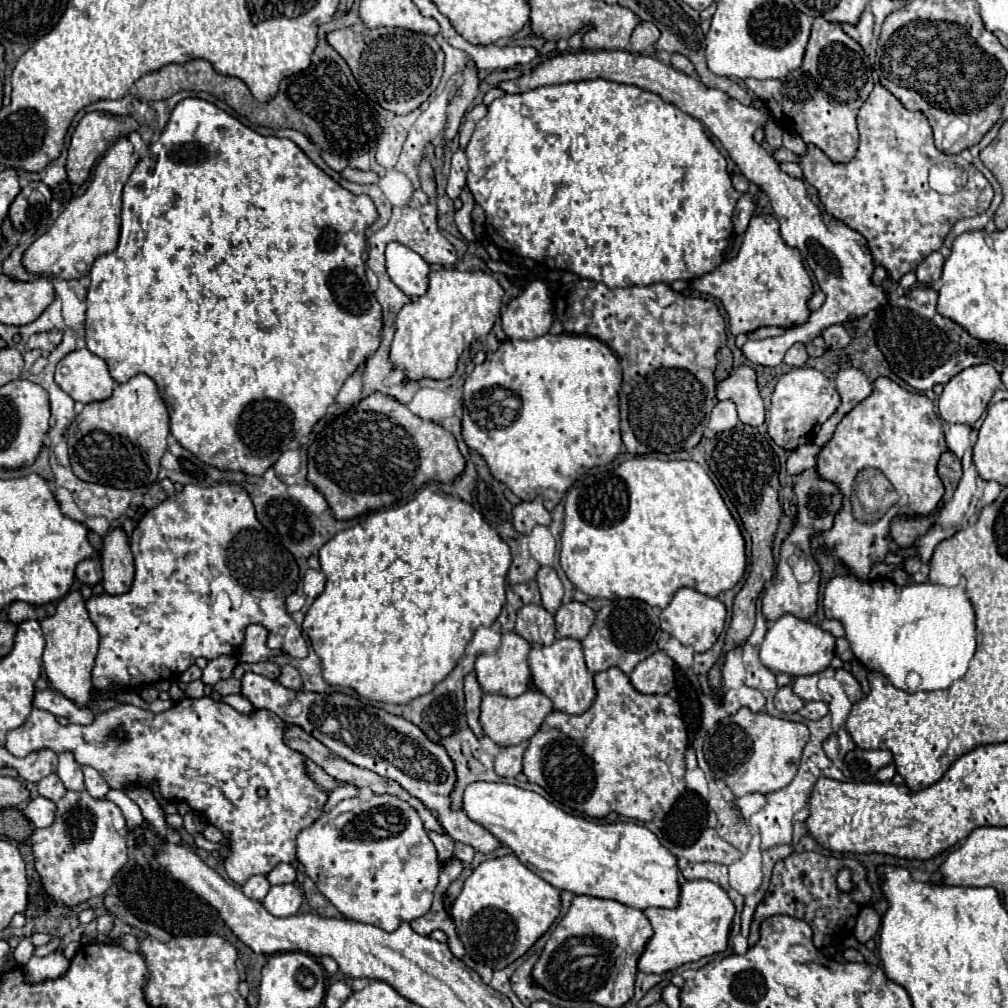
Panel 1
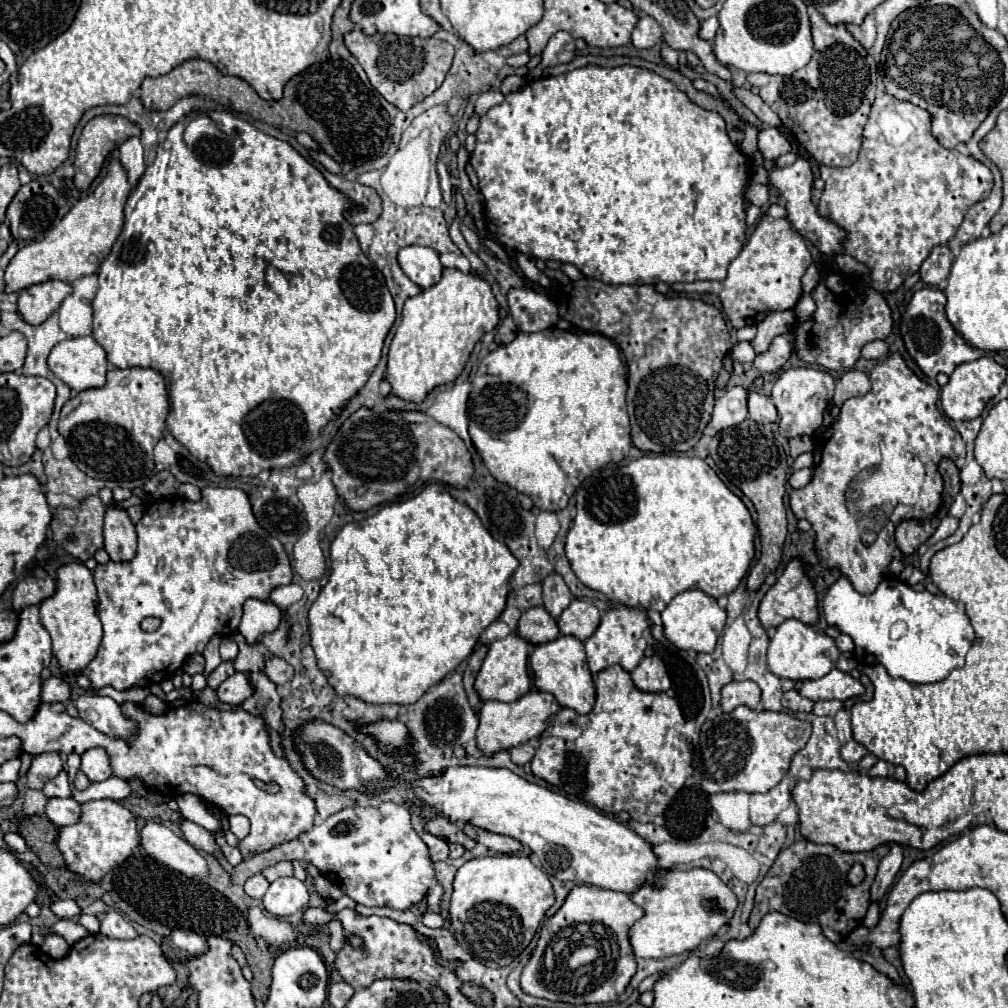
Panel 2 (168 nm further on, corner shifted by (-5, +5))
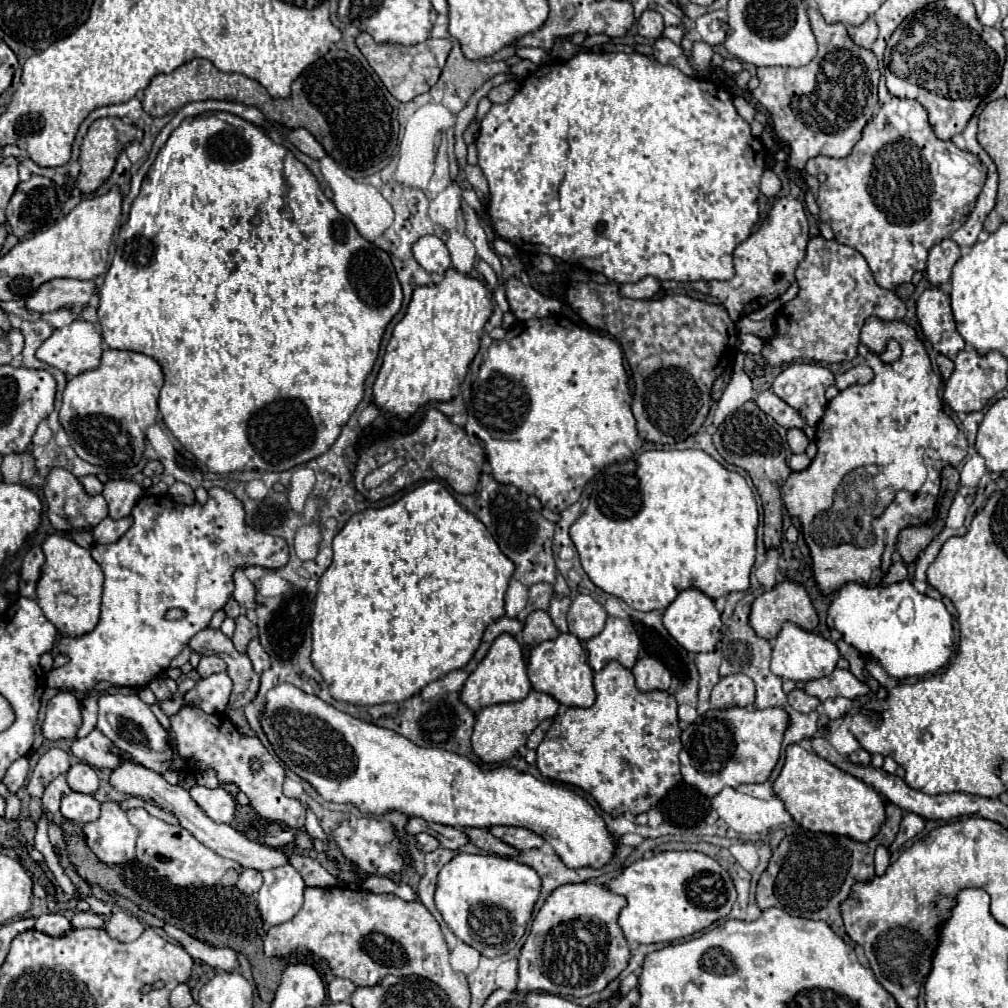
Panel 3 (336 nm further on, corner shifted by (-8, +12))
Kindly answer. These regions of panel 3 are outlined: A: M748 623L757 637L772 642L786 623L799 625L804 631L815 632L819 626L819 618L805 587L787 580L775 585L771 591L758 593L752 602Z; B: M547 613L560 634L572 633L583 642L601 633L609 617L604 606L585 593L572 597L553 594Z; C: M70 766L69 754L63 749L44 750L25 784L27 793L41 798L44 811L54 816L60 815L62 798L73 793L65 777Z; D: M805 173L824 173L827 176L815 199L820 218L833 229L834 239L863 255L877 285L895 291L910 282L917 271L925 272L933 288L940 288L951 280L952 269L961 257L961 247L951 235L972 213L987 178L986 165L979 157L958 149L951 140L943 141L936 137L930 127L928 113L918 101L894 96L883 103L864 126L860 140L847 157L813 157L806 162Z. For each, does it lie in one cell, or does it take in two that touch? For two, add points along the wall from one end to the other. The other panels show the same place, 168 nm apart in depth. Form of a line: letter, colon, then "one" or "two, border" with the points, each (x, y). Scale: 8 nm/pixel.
A: one
B: two, border (572, 597), (566, 614), (566, 624), (569, 631)
C: two, border (64, 776), (62, 774), (56, 776), (45, 787), (41, 797)
D: two, border (950, 238), (945, 237), (928, 252), (925, 271)

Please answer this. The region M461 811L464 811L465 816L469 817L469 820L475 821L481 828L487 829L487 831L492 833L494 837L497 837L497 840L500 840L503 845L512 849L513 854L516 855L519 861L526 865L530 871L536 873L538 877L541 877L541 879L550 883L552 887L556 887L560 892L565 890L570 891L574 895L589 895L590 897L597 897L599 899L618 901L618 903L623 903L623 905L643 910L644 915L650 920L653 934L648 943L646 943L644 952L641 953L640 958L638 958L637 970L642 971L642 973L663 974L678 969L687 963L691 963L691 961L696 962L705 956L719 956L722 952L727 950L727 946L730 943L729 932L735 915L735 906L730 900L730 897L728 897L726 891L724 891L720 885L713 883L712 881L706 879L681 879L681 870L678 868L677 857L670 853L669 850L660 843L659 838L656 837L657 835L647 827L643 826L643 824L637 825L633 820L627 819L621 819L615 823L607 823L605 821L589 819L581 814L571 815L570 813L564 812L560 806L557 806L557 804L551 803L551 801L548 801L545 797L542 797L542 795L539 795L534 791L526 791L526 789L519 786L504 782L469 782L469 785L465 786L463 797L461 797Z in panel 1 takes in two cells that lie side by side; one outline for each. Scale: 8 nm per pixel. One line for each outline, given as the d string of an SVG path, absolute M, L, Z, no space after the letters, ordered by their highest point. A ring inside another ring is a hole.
M469 782L461 797L461 811L464 811L469 820L487 829L503 845L512 849L513 854L530 871L560 892L565 890L574 895L589 895L599 899L618 901L623 905L641 910L648 907L670 909L678 902L681 870L678 868L677 857L670 853L660 843L657 835L643 824L637 825L633 820L627 819L607 823L589 819L581 814L571 815L534 791L526 791L519 786L504 782Z
M680 879L680 895L676 906L670 909L663 907L648 907L643 910L644 915L650 920L653 934L644 947L644 952L638 958L637 970L642 973L663 974L682 965L696 962L705 956L716 957L727 950L730 943L730 930L735 915L735 906L726 891L717 883L706 879L685 880Z

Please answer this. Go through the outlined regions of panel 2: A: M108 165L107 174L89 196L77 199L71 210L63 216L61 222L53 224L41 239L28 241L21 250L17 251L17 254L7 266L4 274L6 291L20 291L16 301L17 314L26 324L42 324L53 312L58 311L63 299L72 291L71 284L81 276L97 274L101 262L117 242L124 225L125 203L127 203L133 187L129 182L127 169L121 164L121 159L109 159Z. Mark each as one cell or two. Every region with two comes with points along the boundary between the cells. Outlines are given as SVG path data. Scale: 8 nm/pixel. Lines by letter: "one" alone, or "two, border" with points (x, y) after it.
A: two, border (70, 285), (61, 279), (47, 279), (39, 283), (33, 283), (20, 291)

